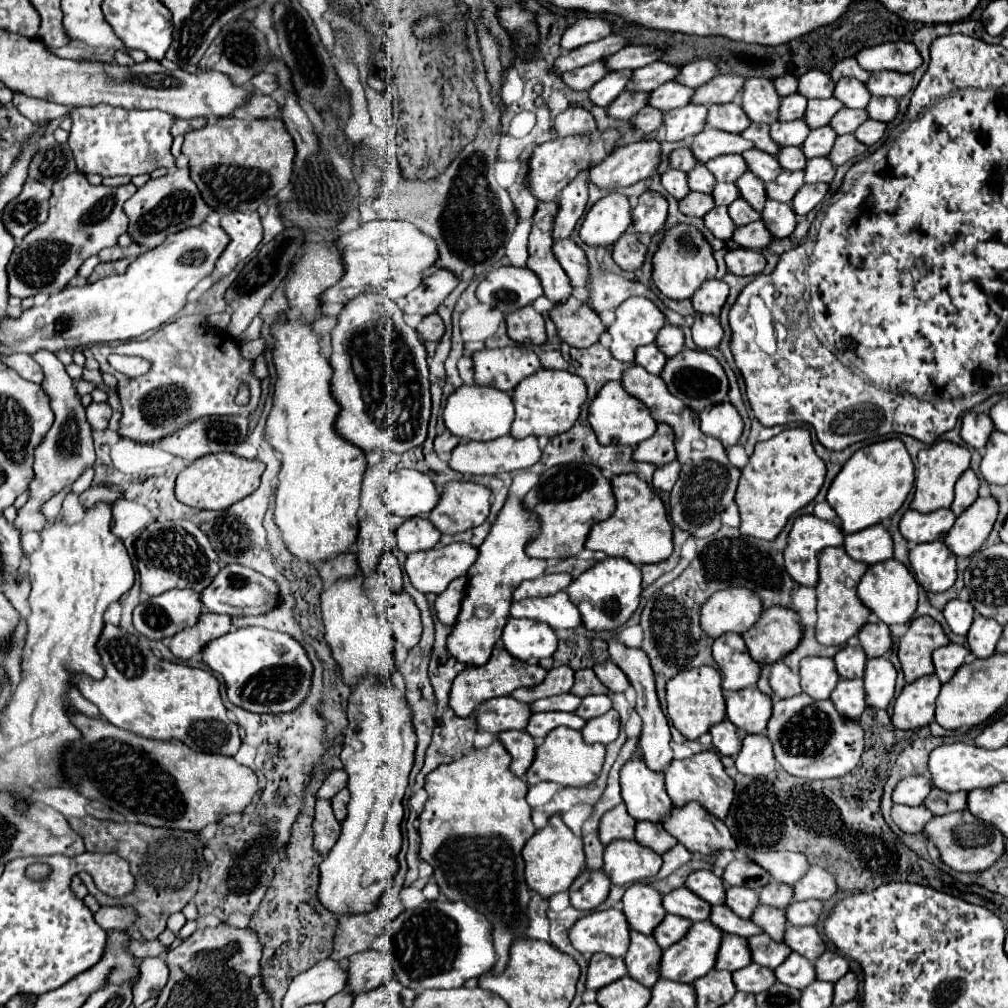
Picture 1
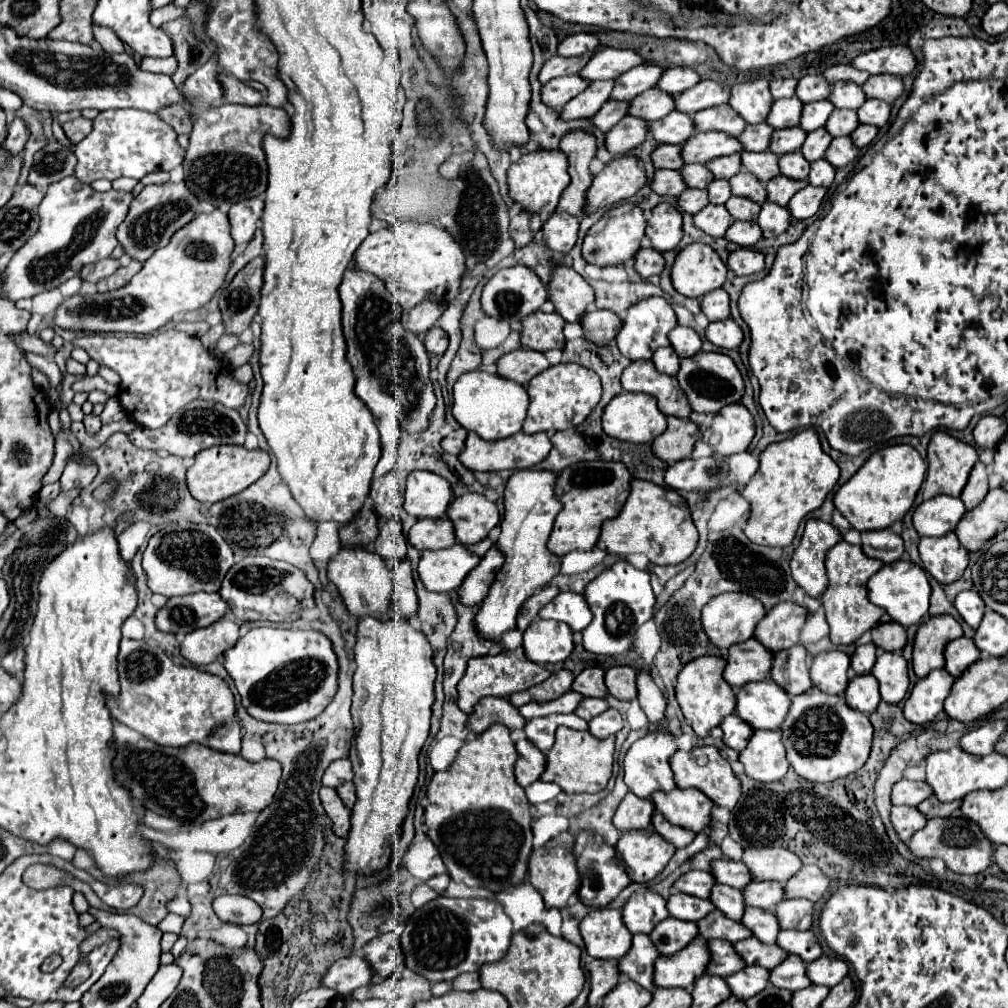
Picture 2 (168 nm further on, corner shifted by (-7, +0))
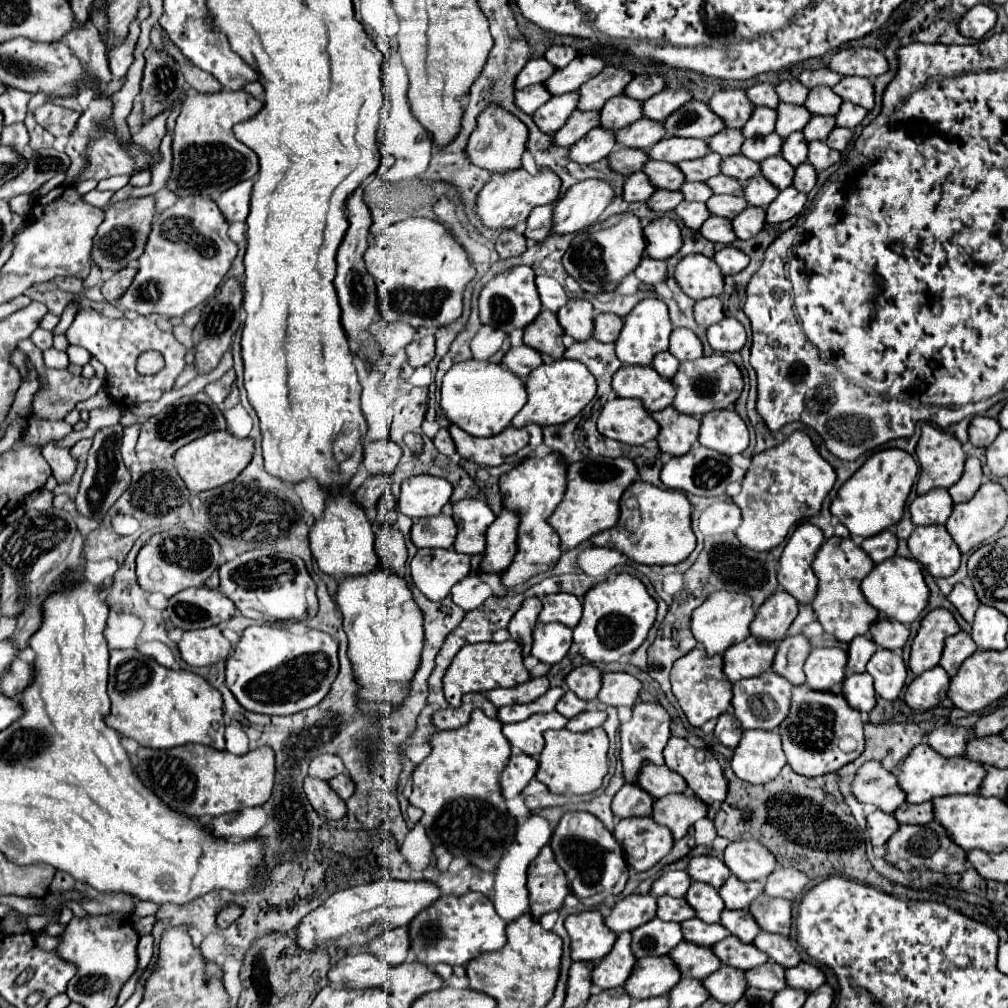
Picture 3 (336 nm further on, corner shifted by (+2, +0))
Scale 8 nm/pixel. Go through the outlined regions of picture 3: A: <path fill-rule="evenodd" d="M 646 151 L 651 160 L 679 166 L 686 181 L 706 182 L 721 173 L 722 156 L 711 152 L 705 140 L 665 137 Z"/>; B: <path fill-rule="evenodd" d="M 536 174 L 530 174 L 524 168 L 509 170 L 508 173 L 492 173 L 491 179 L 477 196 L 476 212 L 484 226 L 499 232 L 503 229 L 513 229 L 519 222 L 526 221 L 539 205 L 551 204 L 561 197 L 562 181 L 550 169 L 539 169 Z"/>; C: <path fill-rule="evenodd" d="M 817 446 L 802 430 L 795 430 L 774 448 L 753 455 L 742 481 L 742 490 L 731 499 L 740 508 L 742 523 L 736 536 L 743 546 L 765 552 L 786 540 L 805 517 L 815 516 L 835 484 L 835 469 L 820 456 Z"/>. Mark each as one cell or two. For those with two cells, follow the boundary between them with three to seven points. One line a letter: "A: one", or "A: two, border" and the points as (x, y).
A: two, border (709, 151), (701, 157), (686, 159), (676, 165)
B: one
C: one

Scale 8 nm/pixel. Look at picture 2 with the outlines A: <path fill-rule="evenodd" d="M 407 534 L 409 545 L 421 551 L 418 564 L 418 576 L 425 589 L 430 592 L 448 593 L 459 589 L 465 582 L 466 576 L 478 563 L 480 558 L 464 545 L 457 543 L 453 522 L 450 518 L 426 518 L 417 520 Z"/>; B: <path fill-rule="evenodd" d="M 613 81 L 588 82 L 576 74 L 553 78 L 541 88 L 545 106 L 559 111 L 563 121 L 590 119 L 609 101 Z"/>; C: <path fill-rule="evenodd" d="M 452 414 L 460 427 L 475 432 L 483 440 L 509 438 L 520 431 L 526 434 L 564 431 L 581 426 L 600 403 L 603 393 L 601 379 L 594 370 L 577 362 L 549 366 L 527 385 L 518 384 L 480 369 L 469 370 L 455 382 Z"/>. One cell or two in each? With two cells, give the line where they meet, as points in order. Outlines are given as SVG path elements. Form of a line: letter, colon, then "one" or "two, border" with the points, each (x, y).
A: two, border (456, 543), (442, 549), (423, 549), (421, 551)
B: two, border (590, 82), (580, 93), (568, 100), (558, 110)
C: two, border (526, 386), (528, 407), (522, 422), (522, 430)

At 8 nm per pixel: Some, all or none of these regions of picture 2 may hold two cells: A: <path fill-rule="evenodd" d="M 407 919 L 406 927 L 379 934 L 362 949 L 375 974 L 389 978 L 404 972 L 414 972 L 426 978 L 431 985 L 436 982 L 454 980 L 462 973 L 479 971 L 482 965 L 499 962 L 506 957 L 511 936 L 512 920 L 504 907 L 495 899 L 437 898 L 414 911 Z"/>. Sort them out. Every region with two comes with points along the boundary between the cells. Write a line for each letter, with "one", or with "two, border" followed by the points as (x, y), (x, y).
A: two, border (400, 932), (400, 945), (404, 955), (406, 971)

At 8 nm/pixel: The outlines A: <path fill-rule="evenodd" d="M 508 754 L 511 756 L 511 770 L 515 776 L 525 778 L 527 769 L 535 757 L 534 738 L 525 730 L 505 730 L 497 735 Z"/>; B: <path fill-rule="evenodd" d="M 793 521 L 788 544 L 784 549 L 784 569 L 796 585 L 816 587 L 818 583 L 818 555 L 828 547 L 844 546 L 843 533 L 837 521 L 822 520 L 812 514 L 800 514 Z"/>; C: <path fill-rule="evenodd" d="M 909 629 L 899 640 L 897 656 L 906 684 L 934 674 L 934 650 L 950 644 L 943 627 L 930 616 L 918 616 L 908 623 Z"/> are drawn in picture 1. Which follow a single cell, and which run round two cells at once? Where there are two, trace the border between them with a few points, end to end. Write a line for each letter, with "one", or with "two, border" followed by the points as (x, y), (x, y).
A: one
B: one
C: one

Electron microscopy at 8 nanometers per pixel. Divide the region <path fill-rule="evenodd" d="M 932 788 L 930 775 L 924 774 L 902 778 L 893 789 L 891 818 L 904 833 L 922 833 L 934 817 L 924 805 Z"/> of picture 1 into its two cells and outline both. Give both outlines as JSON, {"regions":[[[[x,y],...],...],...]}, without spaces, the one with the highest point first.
{"regions":[[[[929,774],[902,778],[893,789],[893,803],[919,806],[926,802],[932,788],[933,783]]],[[[894,804],[891,810],[893,822],[904,832],[911,834],[920,834],[925,826],[934,817],[931,810],[928,810],[924,804],[919,806],[907,806],[904,804]]]]}

